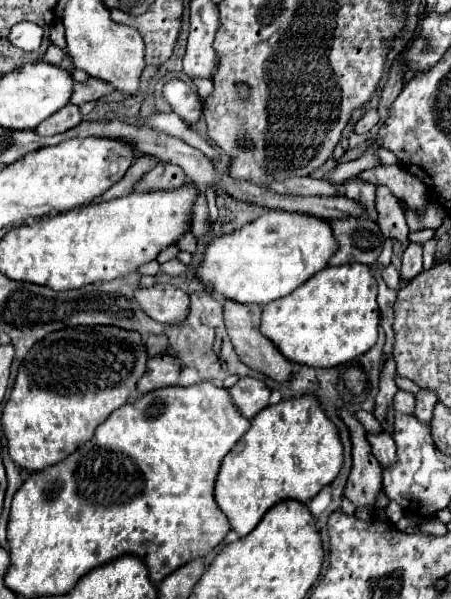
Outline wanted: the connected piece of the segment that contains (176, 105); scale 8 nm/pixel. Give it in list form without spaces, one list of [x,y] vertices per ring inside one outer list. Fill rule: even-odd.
[[[169,79],[163,83],[163,99],[171,105],[171,109],[187,123],[193,123],[199,119],[201,113],[201,101],[197,93],[191,91],[191,87],[181,79]]]

